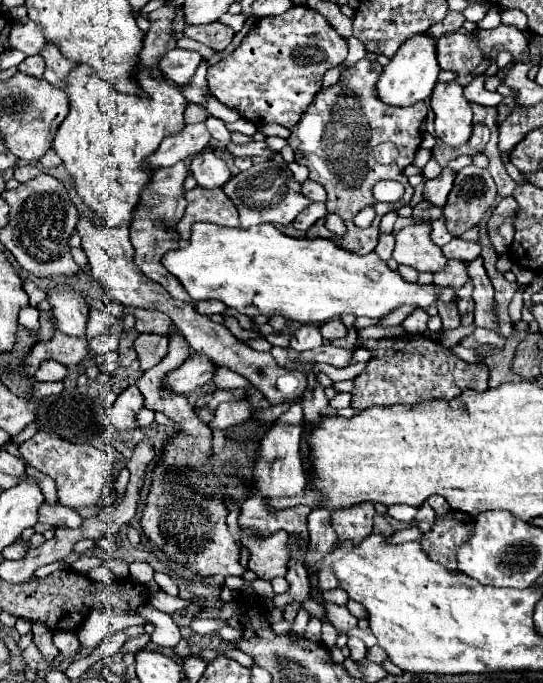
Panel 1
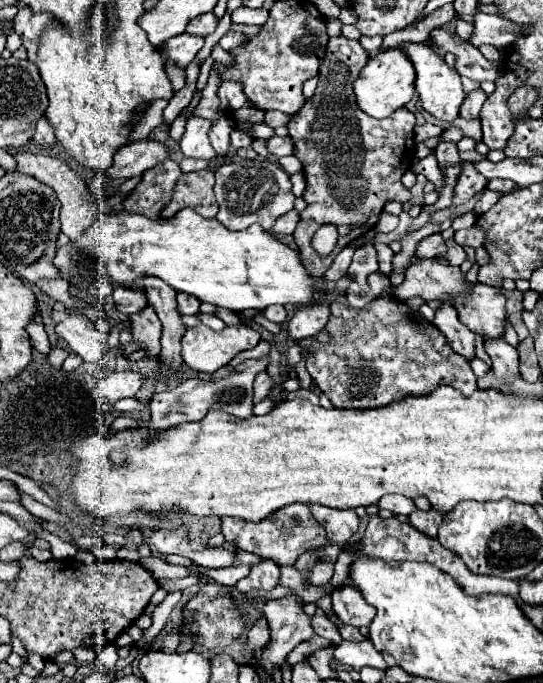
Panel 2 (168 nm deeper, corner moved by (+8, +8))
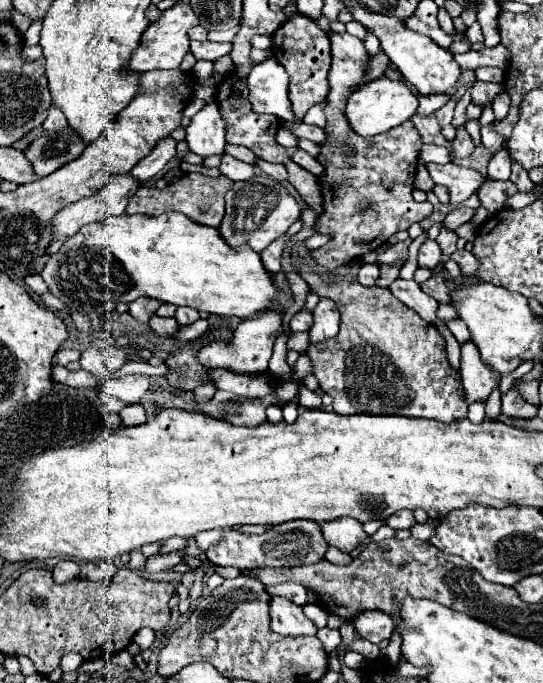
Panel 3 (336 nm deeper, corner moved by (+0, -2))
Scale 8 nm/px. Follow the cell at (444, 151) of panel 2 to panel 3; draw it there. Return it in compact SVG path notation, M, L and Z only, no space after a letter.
M464 127L458 129L454 141L452 141L452 155L454 159L464 159L464 157L470 157L470 153L474 151L474 145L472 145L472 139L470 135L466 133Z

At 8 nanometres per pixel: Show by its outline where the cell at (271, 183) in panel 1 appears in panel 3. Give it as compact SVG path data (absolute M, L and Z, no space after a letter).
M260 173L244 183L232 183L226 193L226 215L218 231L232 247L248 243L254 251L262 251L264 247L268 247L268 243L272 243L272 239L284 235L288 227L298 219L300 205L290 195L290 191L276 179Z

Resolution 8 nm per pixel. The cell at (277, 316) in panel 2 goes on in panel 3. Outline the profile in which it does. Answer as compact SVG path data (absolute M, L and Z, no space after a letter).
M298 311L292 319L290 319L290 331L308 331L308 327L312 327L312 313L310 311Z

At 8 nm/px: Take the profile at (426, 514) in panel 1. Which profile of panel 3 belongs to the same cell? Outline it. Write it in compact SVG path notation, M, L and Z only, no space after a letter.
M398 511L386 519L386 523L394 529L412 529L416 525L412 511Z

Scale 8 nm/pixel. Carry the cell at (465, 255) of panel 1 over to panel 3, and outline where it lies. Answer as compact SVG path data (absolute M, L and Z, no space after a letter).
M426 241L418 251L418 265L424 269L434 269L442 259L442 249L436 241Z

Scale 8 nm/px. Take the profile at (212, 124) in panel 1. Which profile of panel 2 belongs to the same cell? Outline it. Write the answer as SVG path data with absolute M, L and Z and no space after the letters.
M222 113L220 119L218 119L218 123L210 131L210 141L212 141L212 147L216 151L216 157L224 157L228 153L232 129L234 129L232 117L228 117L226 113Z

